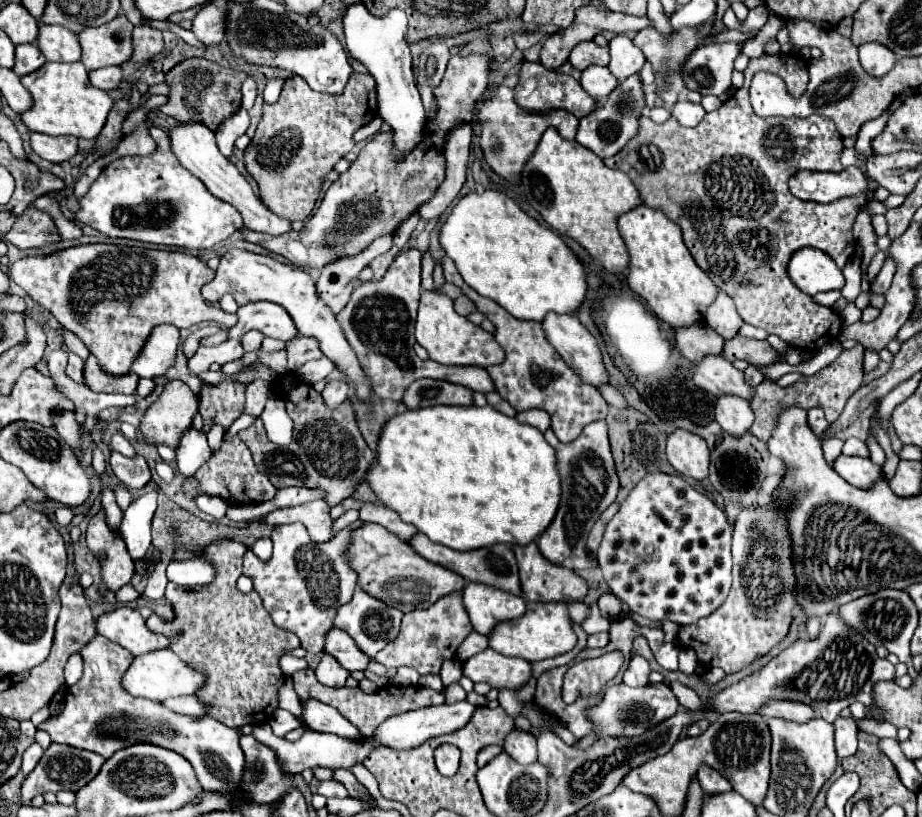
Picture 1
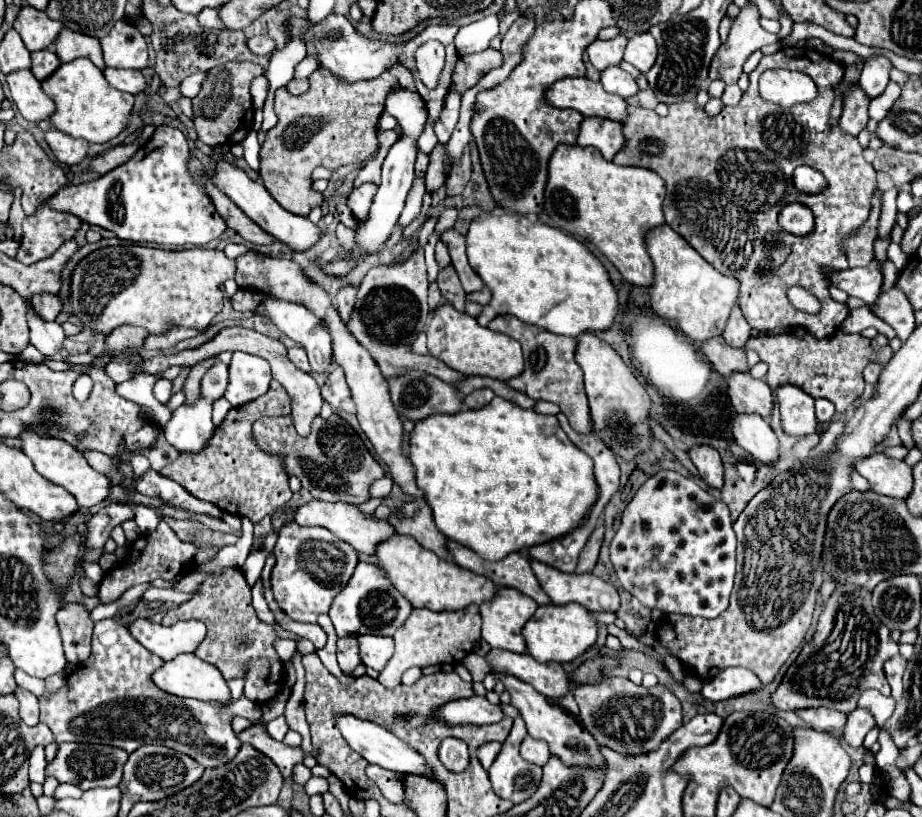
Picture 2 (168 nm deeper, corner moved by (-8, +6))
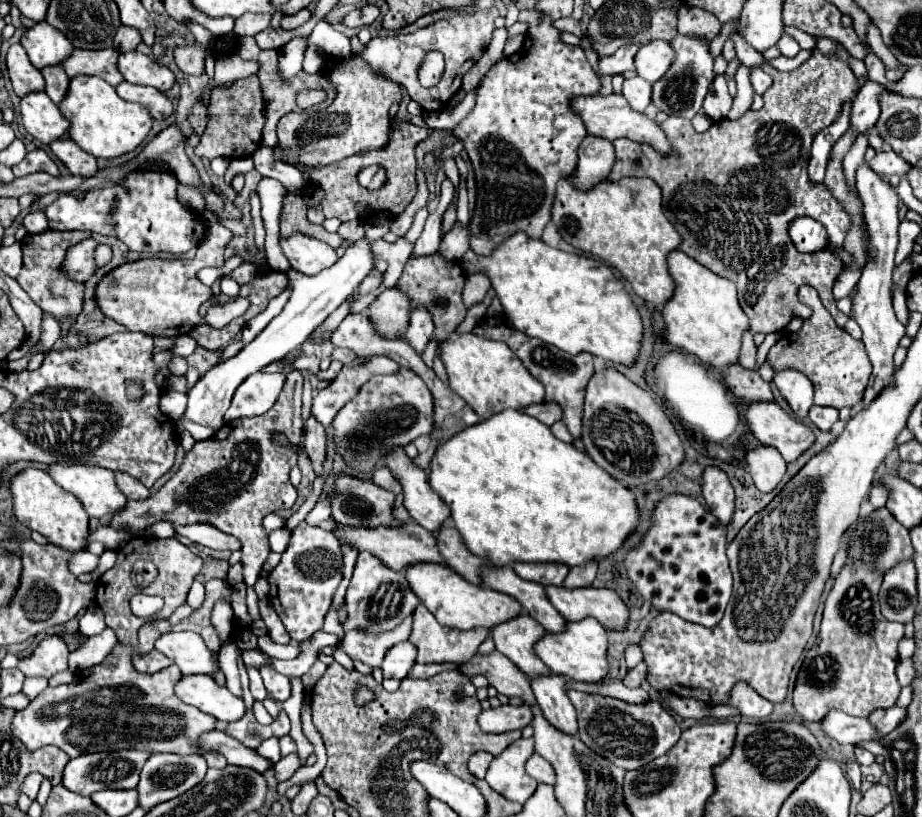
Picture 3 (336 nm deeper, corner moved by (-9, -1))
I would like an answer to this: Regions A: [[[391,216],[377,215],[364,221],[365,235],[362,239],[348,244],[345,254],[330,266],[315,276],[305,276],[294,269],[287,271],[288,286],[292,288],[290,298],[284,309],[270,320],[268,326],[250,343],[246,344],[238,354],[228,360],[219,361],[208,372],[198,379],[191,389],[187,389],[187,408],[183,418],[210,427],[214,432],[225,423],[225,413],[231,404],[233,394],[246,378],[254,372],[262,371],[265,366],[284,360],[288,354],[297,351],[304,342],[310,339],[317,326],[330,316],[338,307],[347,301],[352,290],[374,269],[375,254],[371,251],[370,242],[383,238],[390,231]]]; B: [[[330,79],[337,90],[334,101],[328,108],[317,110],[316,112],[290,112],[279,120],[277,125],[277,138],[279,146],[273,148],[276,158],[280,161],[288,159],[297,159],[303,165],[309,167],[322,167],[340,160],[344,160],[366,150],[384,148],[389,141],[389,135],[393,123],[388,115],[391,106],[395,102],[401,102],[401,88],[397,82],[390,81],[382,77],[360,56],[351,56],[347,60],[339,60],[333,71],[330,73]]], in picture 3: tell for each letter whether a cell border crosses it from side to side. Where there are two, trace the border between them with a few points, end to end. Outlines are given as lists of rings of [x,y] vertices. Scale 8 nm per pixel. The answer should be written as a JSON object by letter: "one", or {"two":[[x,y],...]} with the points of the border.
{"A":"one","B":"one"}

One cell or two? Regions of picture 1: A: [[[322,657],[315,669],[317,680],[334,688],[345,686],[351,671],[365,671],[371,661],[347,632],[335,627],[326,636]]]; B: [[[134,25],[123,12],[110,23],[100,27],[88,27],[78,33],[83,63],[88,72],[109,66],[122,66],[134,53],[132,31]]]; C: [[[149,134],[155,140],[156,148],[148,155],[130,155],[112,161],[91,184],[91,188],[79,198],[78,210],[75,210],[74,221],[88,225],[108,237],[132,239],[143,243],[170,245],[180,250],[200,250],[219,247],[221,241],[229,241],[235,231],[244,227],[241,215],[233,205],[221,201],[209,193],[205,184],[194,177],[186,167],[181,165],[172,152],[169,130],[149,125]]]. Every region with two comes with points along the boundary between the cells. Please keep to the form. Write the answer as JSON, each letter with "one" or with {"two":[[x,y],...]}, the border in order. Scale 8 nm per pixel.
{"A":{"two":[[324,653],[330,654],[349,672]]},"B":"one","C":"one"}

